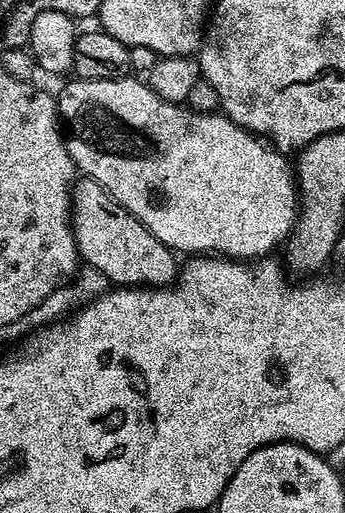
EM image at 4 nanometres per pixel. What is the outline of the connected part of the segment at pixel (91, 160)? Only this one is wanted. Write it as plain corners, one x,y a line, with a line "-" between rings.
127,77
108,81
75,78
74,83
68,84
62,92
57,92
58,118
64,132
66,148
75,168
85,178
96,180
121,207
128,209
132,217
141,221
162,244
175,253
183,251
183,256
186,257
216,255
235,261
257,261
274,253
277,247
279,250
289,239
294,224
298,221
300,210
296,171
291,160
289,163
286,160
289,158
283,152
267,145
253,131
245,131
240,125
233,123
228,116
221,113
201,115
199,111
191,111
183,104
164,101
164,97
160,97
151,89
149,82
142,80
141,83
138,79
141,78

